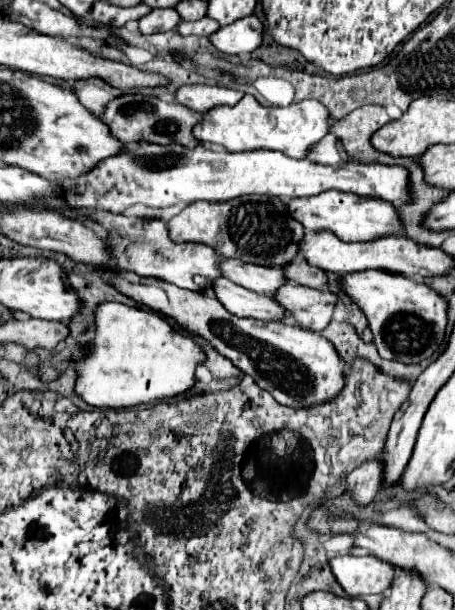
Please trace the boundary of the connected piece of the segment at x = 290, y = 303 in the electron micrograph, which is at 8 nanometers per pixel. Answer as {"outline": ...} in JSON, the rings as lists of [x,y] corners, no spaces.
{"outline":[[[285,283],[271,299],[285,309],[285,315],[293,319],[295,325],[307,331],[323,331],[331,321],[337,295],[331,291],[323,293],[311,287]]]}

